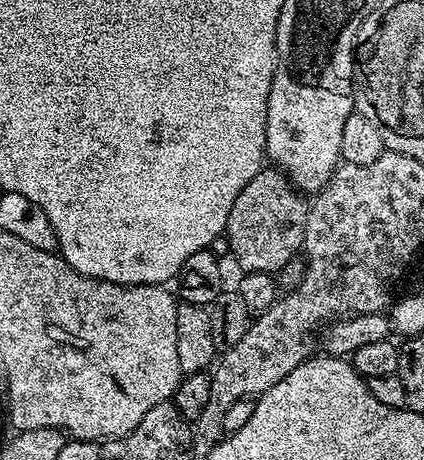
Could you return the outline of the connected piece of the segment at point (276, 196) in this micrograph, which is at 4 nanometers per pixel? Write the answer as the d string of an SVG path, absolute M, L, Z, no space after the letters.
M263 166L256 178L236 194L236 202L232 202L232 214L228 214L224 233L229 255L234 256L243 273L278 274L297 252L299 255L303 251L309 213L307 197L295 188L293 180L273 166Z

